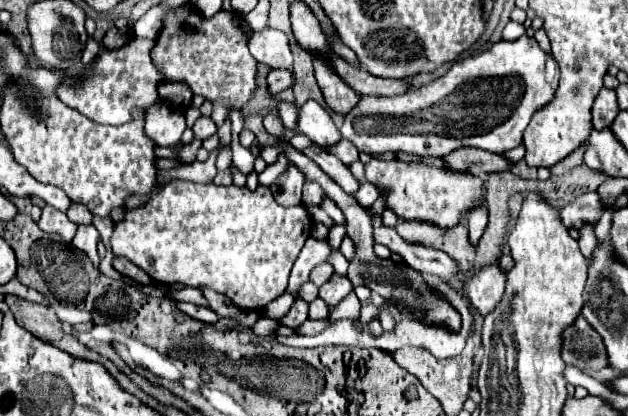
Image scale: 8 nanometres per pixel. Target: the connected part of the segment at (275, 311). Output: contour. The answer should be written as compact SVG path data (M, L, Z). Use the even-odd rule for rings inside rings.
M286 292L270 302L263 309L263 315L273 320L279 320L289 312L294 300L295 297Z

